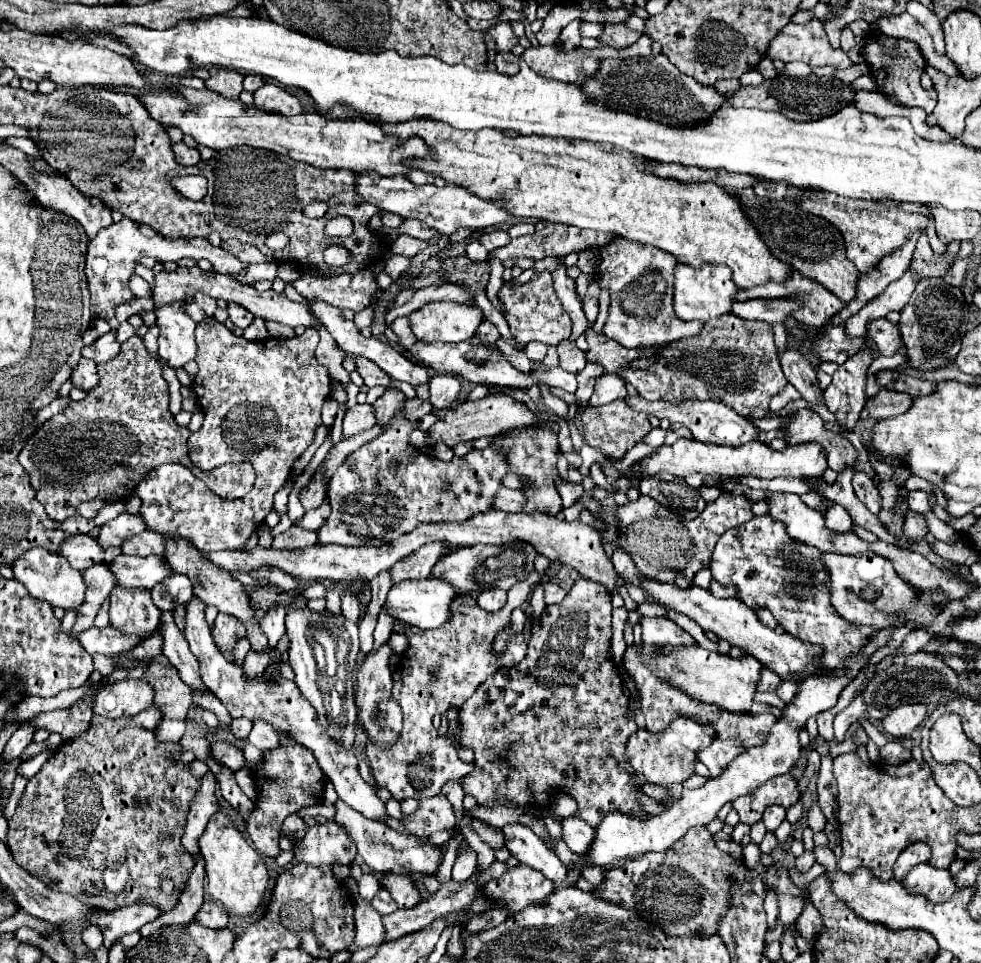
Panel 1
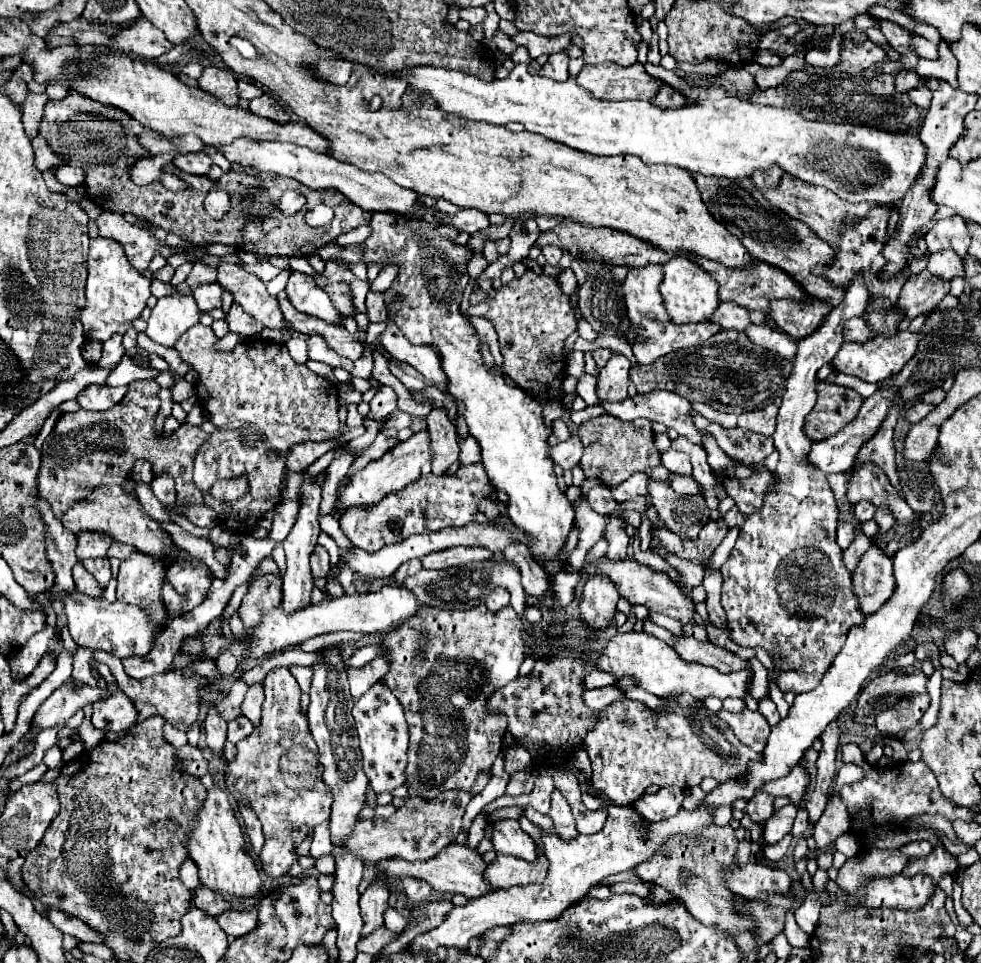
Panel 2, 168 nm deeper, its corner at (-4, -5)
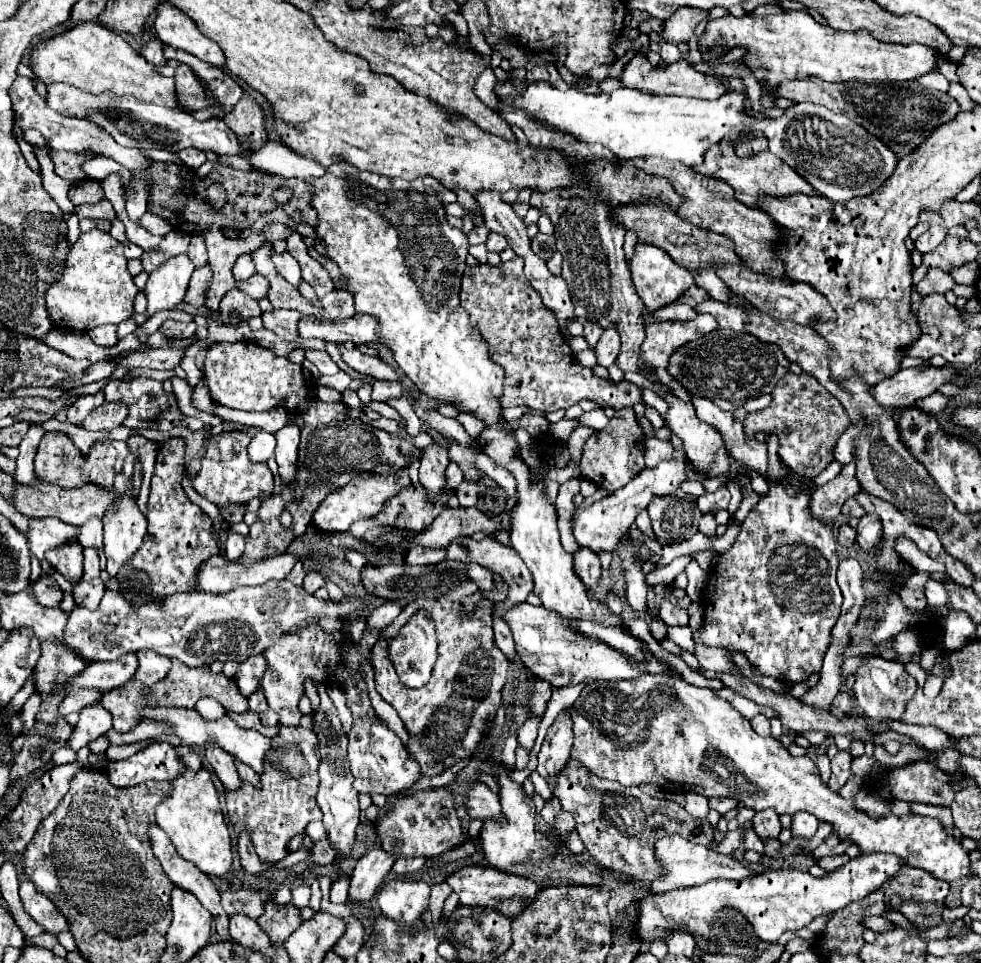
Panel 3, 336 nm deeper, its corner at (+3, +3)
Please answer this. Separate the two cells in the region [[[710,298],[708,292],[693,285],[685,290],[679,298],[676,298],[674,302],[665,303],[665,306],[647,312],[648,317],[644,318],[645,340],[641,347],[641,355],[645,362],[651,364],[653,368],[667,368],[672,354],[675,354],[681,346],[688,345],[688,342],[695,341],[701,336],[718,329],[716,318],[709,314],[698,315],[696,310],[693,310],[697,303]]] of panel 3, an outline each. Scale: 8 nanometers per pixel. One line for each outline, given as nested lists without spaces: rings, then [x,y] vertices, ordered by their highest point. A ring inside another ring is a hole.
[[[693,285],[674,302],[665,303],[665,306],[647,312],[647,316],[657,322],[692,320],[698,317],[698,313],[693,310],[693,307],[696,307],[697,303],[703,302],[704,299],[710,298],[708,292]]]
[[[709,314],[687,321],[657,322],[648,317],[644,321],[645,340],[641,355],[653,368],[667,368],[672,354],[681,346],[719,328],[716,318]]]

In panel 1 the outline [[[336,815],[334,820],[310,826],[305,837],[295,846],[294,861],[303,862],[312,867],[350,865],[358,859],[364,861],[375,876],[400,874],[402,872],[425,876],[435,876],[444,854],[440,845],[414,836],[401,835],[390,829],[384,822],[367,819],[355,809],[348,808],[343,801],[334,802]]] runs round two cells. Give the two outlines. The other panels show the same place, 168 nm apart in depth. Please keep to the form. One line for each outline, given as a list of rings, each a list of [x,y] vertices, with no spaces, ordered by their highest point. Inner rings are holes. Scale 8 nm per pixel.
[[[343,801],[334,802],[336,815],[334,820],[337,824],[347,829],[347,834],[354,841],[358,856],[361,861],[366,863],[367,867],[375,876],[400,874],[402,872],[425,876],[435,876],[441,865],[444,854],[440,845],[434,845],[429,841],[414,836],[401,835],[398,831],[390,829],[384,822],[374,819],[367,819],[355,809],[348,808]]]
[[[331,820],[310,826],[295,846],[294,861],[312,867],[350,865],[359,859],[356,845],[344,826]]]

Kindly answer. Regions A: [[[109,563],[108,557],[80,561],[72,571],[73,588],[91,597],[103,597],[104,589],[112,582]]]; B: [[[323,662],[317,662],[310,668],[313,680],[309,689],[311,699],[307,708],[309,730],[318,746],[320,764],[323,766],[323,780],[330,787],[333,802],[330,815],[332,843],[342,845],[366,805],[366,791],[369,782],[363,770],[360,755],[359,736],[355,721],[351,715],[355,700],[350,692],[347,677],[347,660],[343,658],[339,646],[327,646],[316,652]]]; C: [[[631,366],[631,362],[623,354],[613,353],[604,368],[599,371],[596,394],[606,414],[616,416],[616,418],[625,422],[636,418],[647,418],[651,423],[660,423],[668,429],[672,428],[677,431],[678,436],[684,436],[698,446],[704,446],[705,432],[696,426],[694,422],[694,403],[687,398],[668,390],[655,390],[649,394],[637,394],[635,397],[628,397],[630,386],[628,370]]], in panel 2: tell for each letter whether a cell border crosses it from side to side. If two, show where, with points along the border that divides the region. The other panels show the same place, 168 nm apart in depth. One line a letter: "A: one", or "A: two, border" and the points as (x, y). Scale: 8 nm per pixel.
A: two, border (79, 563), (92, 575), (104, 588)
B: one
C: two, border (627, 396), (621, 401), (604, 401), (601, 403)

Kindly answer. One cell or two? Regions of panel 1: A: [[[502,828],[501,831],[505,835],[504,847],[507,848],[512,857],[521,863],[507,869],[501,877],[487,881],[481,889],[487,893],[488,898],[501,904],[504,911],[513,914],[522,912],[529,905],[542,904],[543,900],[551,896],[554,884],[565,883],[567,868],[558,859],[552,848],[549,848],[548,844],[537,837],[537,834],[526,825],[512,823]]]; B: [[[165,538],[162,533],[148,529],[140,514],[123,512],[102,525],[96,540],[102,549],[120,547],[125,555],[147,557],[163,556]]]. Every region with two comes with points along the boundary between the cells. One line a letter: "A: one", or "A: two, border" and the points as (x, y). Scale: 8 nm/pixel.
A: two, border (521, 863), (523, 862), (529, 867), (538, 870), (553, 884)
B: two, border (147, 529), (128, 536), (120, 544), (120, 547)

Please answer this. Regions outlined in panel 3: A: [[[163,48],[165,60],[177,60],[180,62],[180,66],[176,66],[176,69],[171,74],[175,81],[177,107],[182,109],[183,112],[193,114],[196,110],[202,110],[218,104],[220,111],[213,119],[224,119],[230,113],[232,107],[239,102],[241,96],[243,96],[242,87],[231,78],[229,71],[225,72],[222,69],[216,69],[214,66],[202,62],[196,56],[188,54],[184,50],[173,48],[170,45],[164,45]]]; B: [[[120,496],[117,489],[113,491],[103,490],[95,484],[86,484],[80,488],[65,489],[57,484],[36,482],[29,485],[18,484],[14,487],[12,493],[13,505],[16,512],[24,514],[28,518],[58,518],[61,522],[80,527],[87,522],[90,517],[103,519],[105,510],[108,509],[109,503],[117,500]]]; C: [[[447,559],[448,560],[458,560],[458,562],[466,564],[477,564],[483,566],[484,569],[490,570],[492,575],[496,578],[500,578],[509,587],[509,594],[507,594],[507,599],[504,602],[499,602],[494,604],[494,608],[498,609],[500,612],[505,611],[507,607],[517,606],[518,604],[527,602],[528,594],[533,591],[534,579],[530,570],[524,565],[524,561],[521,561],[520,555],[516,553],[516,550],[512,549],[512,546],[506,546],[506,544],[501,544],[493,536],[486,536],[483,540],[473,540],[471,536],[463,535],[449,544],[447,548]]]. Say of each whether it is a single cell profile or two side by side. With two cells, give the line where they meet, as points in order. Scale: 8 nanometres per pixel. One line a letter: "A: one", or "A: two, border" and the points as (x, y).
A: two, border (180, 65), (185, 64), (188, 67), (195, 75), (205, 94), (214, 103)
B: one
C: one

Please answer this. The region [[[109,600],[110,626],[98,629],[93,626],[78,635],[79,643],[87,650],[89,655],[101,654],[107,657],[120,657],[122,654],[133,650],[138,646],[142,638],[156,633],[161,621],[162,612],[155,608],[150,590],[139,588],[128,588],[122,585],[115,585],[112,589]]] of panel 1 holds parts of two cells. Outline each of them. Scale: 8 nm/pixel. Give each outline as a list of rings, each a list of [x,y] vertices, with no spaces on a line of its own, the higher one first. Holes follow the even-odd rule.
[[[115,585],[108,600],[110,626],[139,638],[156,633],[162,612],[155,608],[150,590]]]
[[[93,626],[78,635],[79,643],[89,655],[101,654],[107,657],[120,657],[138,646],[142,638],[126,636],[113,626],[98,629]]]

